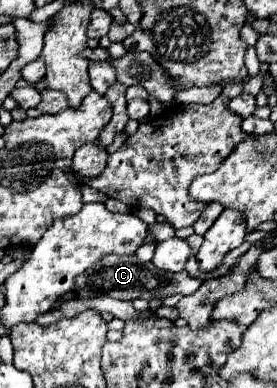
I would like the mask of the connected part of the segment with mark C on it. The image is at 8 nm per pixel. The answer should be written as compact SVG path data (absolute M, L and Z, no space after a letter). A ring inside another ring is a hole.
M107 255L103 257L101 263L89 267L89 271L83 271L75 279L73 295L77 299L87 299L87 297L97 297L97 291L101 297L111 297L119 301L135 301L135 299L165 299L169 295L181 293L181 295L191 295L199 289L203 281L191 277L187 271L177 271L177 273L167 273L159 271L153 263L141 263L135 255ZM87 293L87 297L85 297Z

